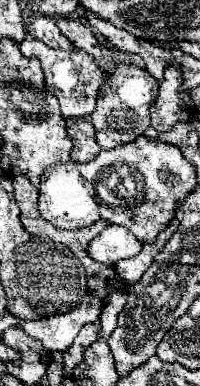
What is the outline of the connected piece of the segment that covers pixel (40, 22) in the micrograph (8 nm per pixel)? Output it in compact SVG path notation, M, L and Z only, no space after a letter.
M49 17L33 19L31 23L27 23L27 33L35 35L35 39L43 41L49 47L59 47L59 49L65 49L65 51L75 51L73 43L61 33L61 29Z

